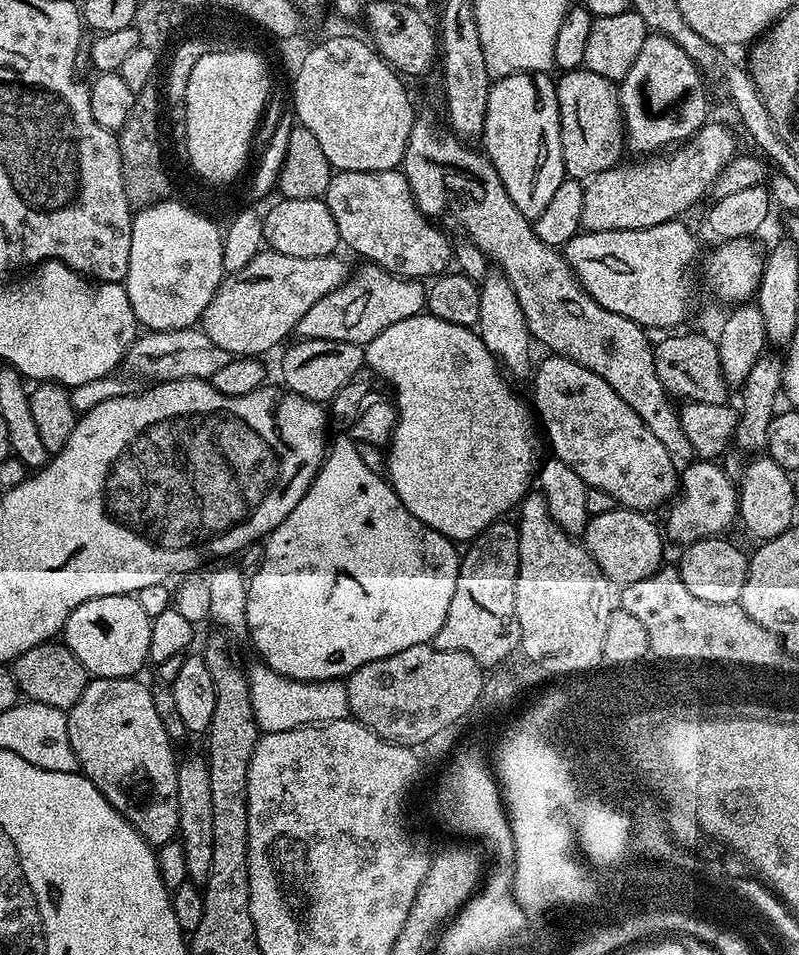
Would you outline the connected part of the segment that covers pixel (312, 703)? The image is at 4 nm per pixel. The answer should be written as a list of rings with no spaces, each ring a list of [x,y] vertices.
[[[256,662],[253,668],[249,667],[246,675],[250,690],[250,702],[254,706],[254,718],[261,733],[294,730],[295,728],[306,728],[313,724],[349,719],[350,698],[348,697],[347,683],[338,680],[315,680],[314,682],[291,680],[274,670],[270,670],[263,662]]]

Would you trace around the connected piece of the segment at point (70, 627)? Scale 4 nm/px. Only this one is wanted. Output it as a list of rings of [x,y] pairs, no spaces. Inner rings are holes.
[[[110,594],[102,598],[90,598],[90,602],[82,602],[82,606],[75,608],[70,614],[70,618],[66,618],[62,640],[72,651],[74,658],[78,658],[78,662],[82,662],[82,666],[88,671],[89,677],[135,677],[143,670],[144,664],[149,663],[151,625],[152,617],[146,614],[146,610],[142,610],[142,606],[138,606],[135,595]]]

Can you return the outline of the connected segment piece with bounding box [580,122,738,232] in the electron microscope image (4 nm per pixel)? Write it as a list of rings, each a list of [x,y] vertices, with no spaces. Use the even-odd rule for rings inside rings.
[[[709,122],[687,142],[663,154],[648,154],[636,158],[633,164],[607,168],[584,184],[580,227],[586,232],[646,230],[683,217],[687,208],[694,207],[707,192],[709,195],[713,191],[722,170],[737,152],[731,130]]]

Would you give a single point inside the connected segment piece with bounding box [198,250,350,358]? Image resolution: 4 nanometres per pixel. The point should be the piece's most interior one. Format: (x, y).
(252, 312)

